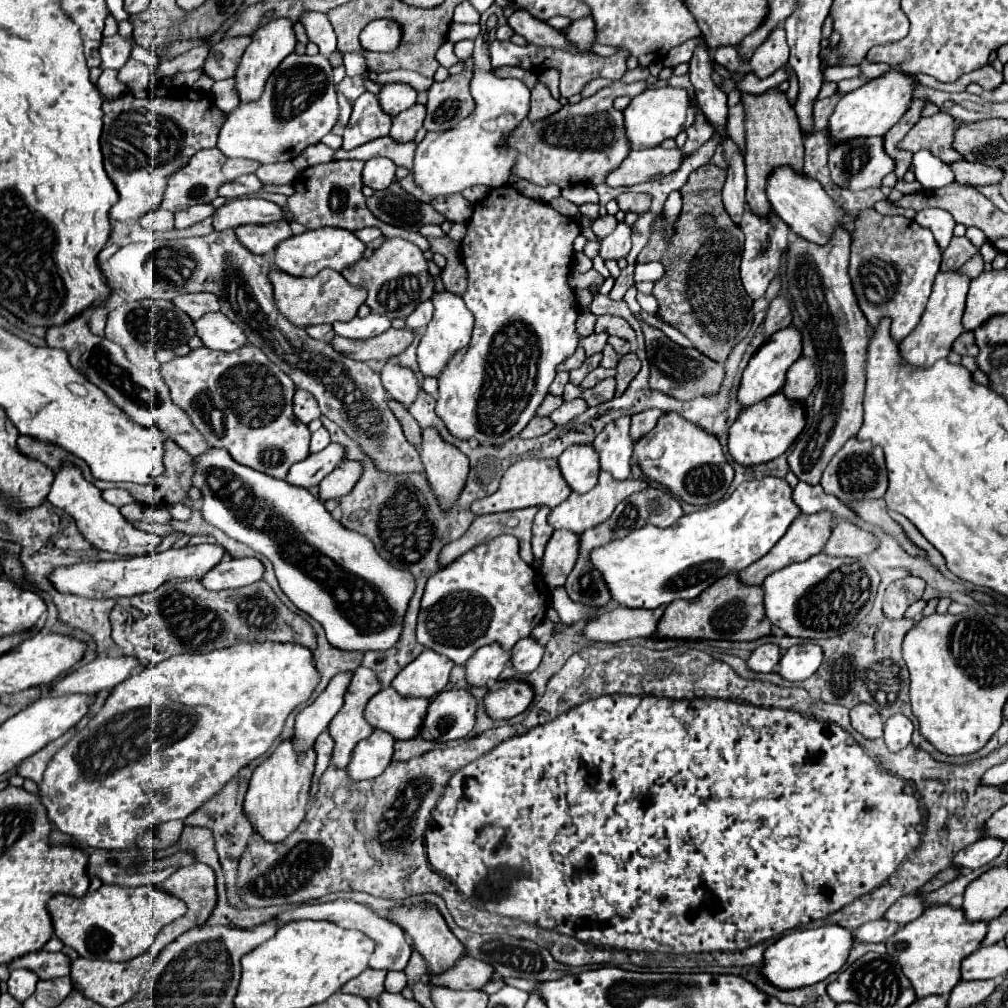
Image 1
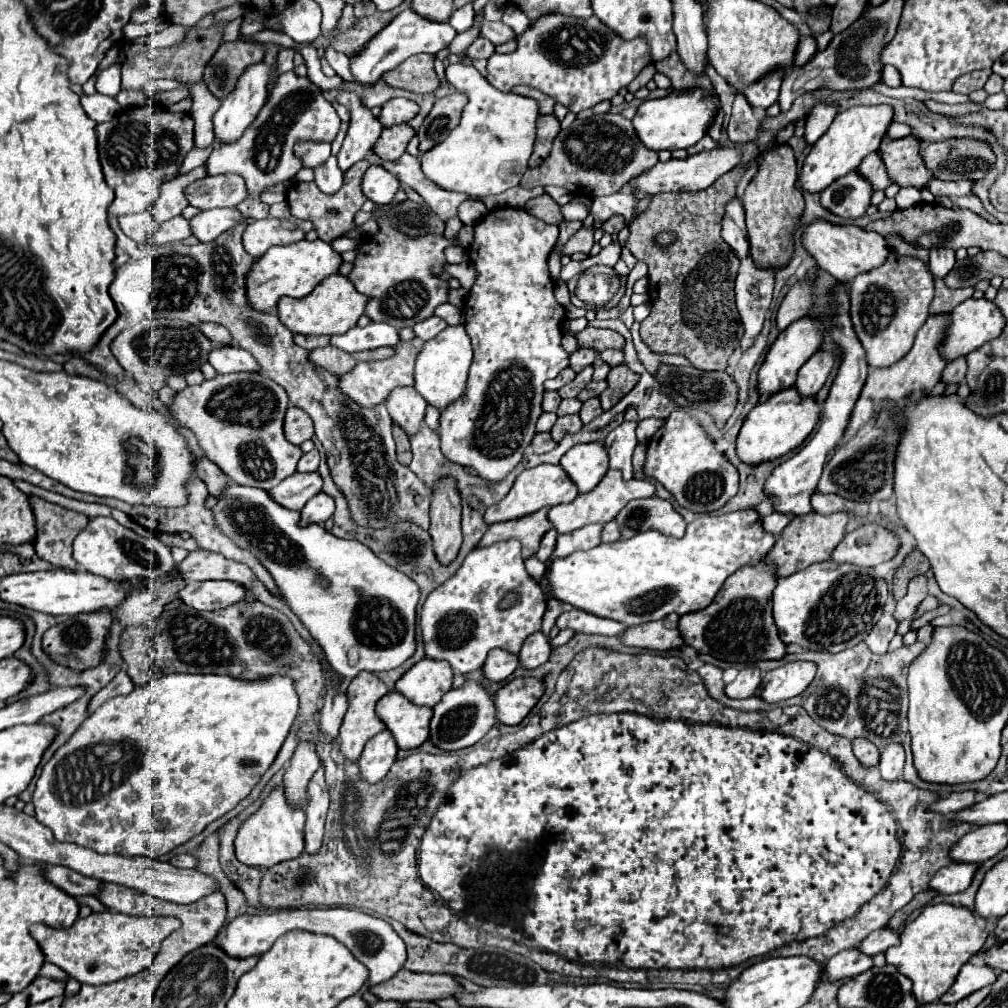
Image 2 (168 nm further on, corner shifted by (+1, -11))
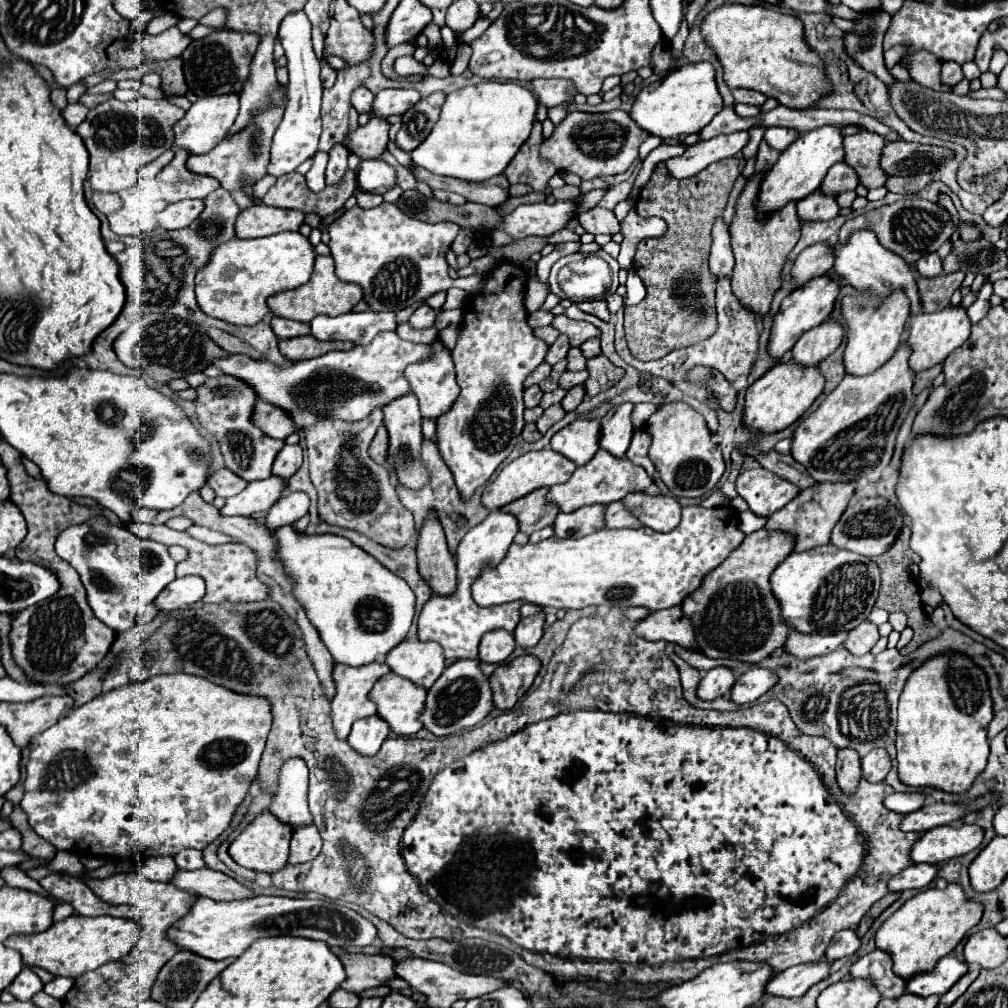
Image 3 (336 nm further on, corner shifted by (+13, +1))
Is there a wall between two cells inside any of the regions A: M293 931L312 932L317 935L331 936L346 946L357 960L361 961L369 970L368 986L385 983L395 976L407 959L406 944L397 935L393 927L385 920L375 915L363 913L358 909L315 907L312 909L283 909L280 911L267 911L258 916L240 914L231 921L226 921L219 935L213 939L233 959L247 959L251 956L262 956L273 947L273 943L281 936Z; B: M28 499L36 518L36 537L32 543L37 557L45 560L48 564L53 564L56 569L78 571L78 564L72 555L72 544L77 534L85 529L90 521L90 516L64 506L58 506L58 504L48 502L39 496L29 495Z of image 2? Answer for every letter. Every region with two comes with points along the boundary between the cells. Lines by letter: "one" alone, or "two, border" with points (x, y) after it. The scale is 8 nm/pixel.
A: one
B: one

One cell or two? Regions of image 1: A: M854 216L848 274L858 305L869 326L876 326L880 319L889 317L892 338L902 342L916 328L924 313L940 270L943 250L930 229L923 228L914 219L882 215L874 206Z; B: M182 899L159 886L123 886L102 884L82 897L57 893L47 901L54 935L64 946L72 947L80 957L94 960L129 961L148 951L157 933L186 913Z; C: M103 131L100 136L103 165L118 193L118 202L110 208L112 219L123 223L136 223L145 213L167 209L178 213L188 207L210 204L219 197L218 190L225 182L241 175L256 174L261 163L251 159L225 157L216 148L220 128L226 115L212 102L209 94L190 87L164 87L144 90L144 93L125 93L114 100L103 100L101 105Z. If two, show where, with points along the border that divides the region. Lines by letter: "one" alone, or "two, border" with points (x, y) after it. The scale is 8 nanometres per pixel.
A: one
B: one
C: two, border (215, 148), (201, 148), (169, 177), (161, 198), (161, 207)

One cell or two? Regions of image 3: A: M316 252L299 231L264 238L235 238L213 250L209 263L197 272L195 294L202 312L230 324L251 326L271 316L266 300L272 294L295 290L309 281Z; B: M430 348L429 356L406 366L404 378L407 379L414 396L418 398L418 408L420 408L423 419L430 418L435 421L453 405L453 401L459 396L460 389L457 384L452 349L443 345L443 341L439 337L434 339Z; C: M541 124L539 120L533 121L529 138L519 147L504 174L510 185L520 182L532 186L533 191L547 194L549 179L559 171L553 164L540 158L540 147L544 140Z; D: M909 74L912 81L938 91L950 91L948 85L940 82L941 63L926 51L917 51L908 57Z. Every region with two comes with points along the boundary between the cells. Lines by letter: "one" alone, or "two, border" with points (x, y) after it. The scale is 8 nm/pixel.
A: one
B: one
C: one
D: one

